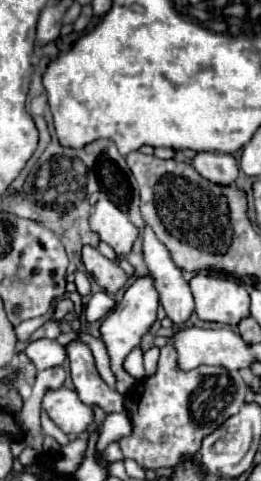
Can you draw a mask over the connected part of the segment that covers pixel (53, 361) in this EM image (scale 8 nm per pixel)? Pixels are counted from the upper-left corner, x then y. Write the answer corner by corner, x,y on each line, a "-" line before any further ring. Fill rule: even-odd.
38,339
32,341
26,349
26,355
34,361
36,369
50,369
50,367
58,367
64,363
66,359
66,349
58,343
58,341
50,341
50,339

